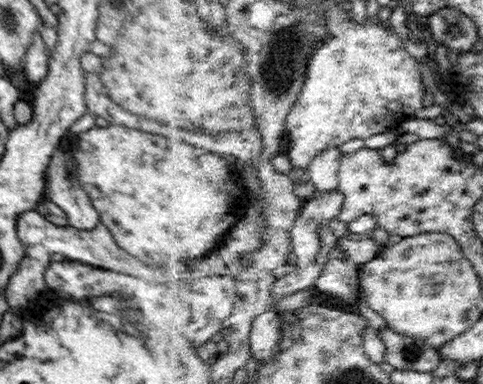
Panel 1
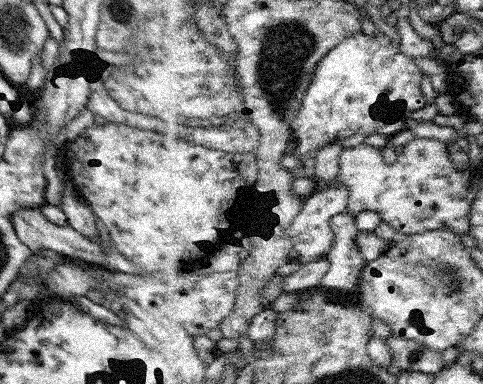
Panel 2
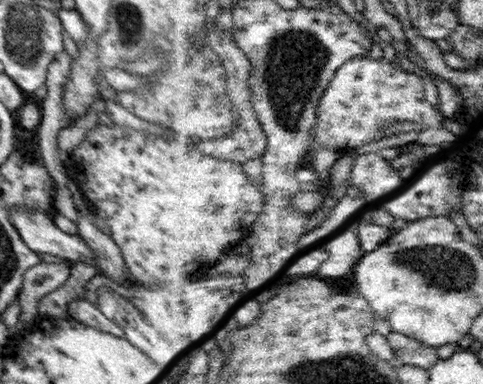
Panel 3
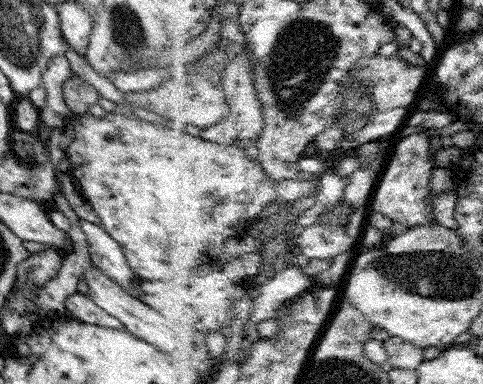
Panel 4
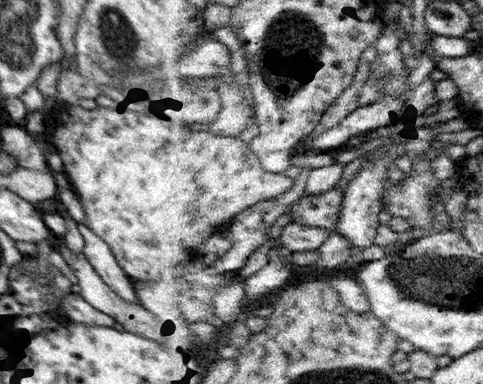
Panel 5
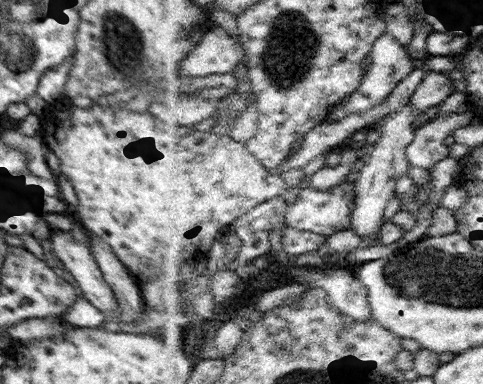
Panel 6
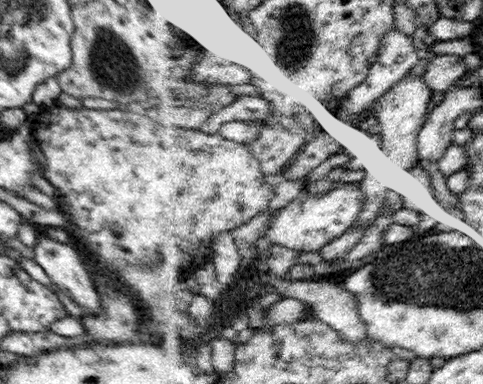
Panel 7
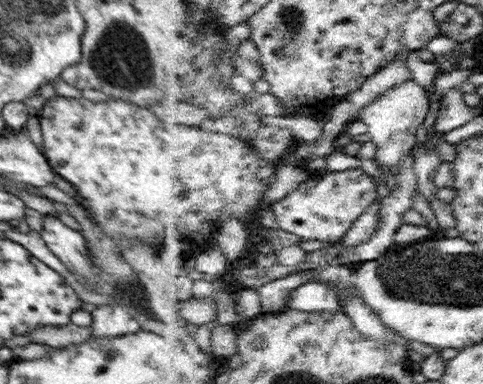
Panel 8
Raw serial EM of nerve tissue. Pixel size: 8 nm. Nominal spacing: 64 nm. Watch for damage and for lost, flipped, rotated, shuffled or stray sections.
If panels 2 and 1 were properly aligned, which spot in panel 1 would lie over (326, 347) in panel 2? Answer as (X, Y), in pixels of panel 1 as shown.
(326, 343)

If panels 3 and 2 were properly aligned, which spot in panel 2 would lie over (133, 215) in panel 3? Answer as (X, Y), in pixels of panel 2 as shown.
(124, 207)

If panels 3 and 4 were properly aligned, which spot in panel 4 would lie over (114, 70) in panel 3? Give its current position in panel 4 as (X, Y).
(111, 66)

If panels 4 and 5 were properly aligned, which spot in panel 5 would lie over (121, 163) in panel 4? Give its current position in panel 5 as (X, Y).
(117, 159)

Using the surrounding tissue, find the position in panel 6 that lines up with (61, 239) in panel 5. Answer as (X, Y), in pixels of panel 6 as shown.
(61, 235)

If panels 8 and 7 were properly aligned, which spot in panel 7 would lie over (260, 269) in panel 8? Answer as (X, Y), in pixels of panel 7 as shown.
(251, 284)

